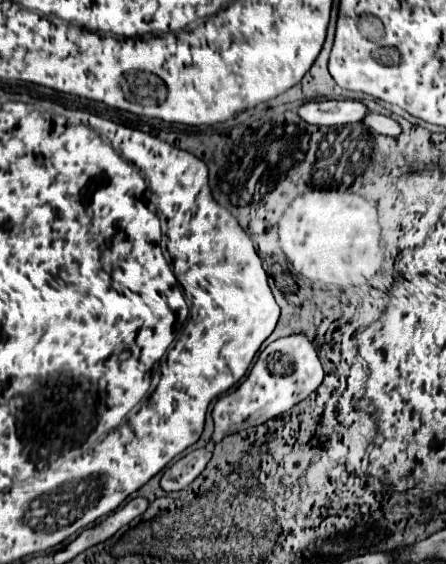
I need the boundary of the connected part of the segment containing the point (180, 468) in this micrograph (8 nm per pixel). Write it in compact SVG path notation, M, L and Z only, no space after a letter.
M196 449L178 459L166 473L162 475L162 489L164 491L180 491L186 489L206 467L210 461L212 451L210 449Z

